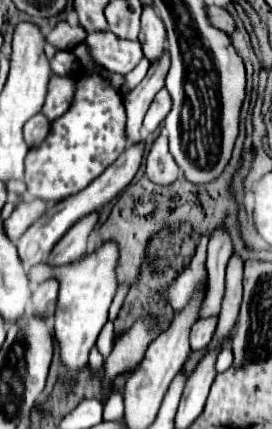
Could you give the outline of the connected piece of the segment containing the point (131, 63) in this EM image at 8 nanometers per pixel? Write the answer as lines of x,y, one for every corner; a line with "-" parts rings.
89,32
85,46
91,60
109,72
129,74
143,60
139,42
121,40
113,32

